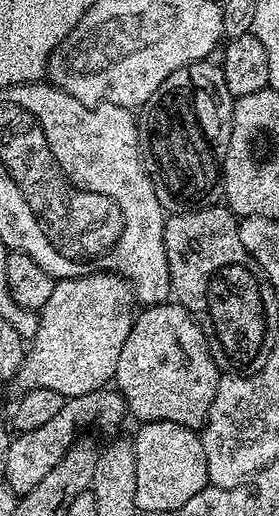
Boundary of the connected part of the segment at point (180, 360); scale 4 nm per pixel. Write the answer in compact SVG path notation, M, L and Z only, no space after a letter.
M164 303L138 310L131 323L129 339L125 339L125 347L121 347L121 356L117 358L113 385L127 404L128 414L132 418L136 417L136 422L168 421L181 423L181 427L199 431L207 421L213 395L217 395L220 376L221 371L215 366L211 348L207 346L205 335L201 327L191 318L191 313L185 311L178 303Z

